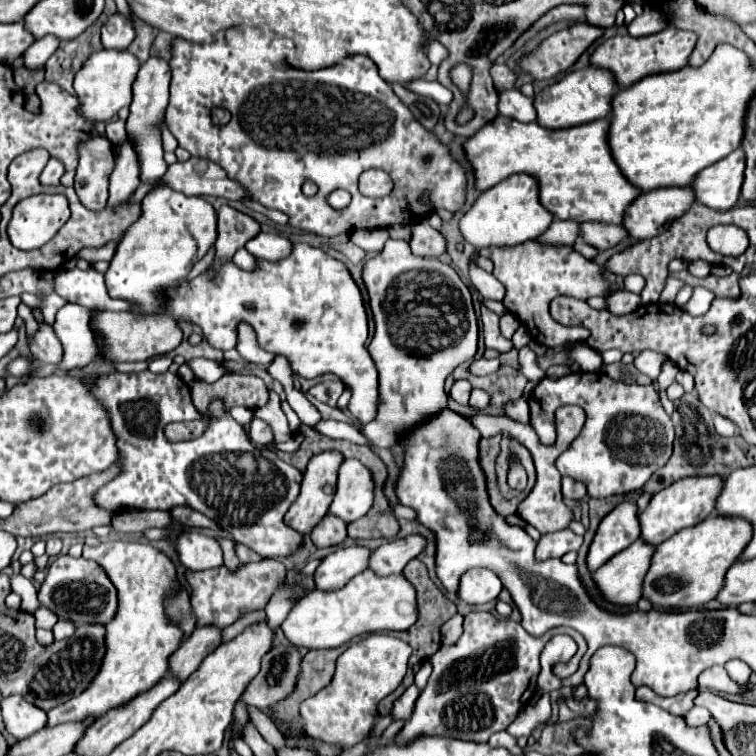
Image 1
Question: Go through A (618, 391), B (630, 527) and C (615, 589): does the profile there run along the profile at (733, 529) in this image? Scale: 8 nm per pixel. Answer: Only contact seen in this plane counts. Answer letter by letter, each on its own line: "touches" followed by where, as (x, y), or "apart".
A: apart
B: apart
C: touches (646, 572)

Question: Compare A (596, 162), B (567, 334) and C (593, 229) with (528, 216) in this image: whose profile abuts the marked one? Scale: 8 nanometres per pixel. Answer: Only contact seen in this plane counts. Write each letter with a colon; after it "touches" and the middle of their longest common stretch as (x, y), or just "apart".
A: touches (537, 186)
B: touches (507, 245)
C: apart

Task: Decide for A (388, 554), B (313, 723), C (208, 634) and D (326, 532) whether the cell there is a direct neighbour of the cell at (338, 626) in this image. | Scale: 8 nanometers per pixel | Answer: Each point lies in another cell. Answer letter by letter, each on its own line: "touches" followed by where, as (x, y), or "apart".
A: touches (381, 575)
B: touches (365, 635)
C: apart
D: apart

